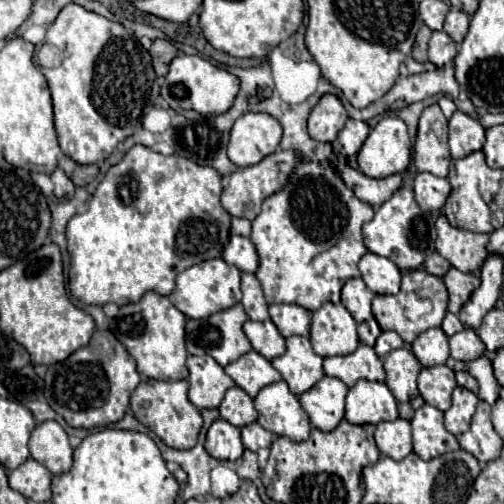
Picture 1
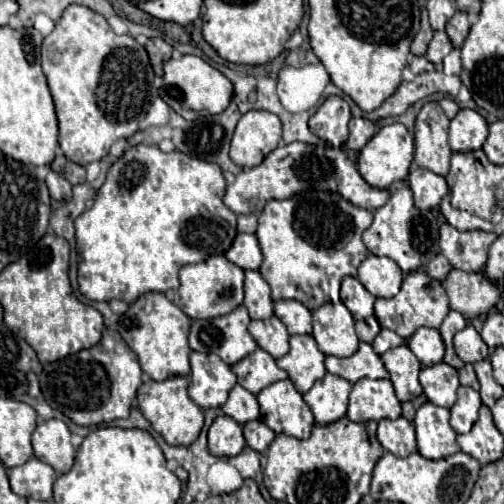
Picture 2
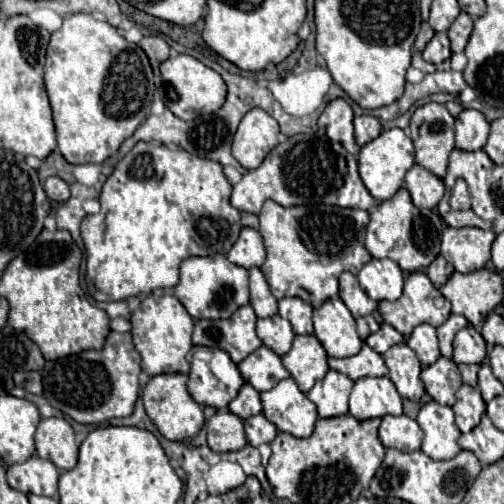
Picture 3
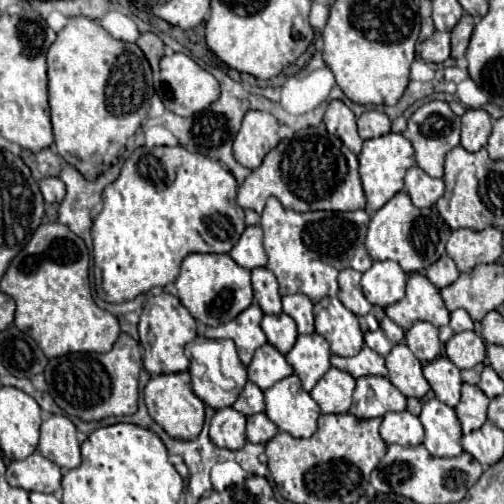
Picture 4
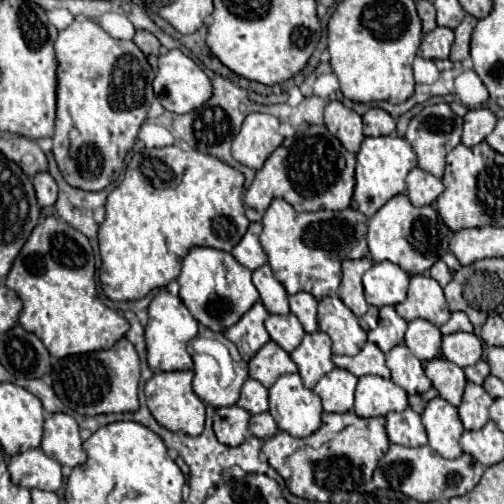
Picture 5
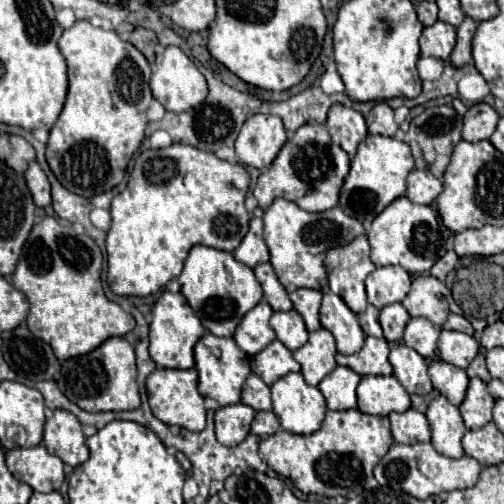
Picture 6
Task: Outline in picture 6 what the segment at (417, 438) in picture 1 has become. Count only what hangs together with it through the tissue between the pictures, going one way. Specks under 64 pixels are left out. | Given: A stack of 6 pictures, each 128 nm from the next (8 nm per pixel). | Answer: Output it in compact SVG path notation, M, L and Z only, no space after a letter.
M438 396L430 402L426 418L432 428L432 446L436 450L448 458L464 456L460 440L466 432L466 426L462 422L460 410L450 404L444 396Z

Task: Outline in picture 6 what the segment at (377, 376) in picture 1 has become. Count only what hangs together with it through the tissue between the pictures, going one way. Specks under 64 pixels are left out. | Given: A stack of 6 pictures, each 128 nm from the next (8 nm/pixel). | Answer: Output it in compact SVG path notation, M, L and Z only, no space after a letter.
M368 336L360 352L350 354L350 356L338 354L336 362L340 366L352 368L360 376L366 376L366 374L390 376L392 374L392 366L388 362L388 354L390 354L390 348L388 348L388 342L384 338Z

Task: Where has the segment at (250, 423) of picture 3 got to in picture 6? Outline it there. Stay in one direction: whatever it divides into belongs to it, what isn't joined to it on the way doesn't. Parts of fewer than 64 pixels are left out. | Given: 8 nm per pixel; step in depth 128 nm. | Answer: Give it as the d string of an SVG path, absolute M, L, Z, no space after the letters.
M256 412L254 416L254 422L252 422L252 434L260 436L260 438L266 438L266 436L272 436L274 432L280 430L280 422L276 418L274 412Z

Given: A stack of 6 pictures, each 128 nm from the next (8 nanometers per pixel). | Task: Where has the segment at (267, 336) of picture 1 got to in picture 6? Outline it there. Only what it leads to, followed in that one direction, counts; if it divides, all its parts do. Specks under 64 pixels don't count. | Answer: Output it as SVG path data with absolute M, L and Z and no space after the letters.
M296 310L274 312L270 326L276 332L276 338L290 350L298 350L308 342L308 330L302 316Z

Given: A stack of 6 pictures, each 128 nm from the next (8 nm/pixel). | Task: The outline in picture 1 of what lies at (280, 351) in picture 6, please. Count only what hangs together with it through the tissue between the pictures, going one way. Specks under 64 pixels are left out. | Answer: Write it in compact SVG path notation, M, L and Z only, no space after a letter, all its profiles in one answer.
M256 350L240 356L236 362L226 366L226 374L252 398L260 388L282 380L282 374L272 366L268 358L258 354Z

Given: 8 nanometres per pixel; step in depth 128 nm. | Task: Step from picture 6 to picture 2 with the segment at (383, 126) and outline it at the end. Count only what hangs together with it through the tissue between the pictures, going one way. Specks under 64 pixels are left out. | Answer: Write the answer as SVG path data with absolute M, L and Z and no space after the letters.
M352 118L350 120L350 138L348 138L348 148L350 150L360 150L364 144L376 134L374 122L366 118Z

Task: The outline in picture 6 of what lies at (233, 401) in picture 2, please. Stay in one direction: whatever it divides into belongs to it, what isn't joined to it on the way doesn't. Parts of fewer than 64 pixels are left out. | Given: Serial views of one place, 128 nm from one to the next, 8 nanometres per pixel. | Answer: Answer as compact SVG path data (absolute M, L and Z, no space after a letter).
M250 374L242 388L242 402L252 406L254 410L272 410L270 388L262 382L260 376Z

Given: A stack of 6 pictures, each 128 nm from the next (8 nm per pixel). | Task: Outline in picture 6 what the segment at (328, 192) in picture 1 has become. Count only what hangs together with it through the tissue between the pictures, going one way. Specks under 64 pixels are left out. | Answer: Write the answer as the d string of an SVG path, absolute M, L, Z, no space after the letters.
M276 198L272 206L264 212L264 242L270 250L270 264L284 288L294 292L298 288L326 288L326 270L322 266L324 252L330 246L350 242L352 238L364 234L362 222L350 218L342 208L330 208L326 212L306 212L298 204Z

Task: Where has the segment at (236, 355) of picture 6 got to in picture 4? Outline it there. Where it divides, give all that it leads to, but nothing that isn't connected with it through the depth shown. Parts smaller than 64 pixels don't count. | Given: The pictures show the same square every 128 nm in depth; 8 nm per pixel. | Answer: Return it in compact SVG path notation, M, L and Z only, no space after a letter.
M192 358L192 364L190 364L190 376L192 376L192 388L194 388L196 396L204 404L212 406L214 410L232 406L236 402L236 398L240 396L242 386L244 386L242 378L236 378L236 386L232 390L224 390L222 386L206 380L206 366L200 364L200 362L196 362L194 358Z

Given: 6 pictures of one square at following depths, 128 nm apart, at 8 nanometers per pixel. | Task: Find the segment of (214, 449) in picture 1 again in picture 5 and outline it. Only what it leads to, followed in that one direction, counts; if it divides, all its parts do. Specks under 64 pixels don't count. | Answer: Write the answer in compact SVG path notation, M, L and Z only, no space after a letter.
M240 406L218 408L214 414L214 432L216 438L226 446L238 446L248 434L250 412Z

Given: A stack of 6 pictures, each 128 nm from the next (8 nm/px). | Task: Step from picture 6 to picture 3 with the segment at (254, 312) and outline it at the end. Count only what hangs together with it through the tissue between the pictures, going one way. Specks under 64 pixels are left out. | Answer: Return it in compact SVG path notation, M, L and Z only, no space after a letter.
M250 304L238 308L226 320L198 320L194 326L192 342L208 348L224 348L232 360L240 364L248 354L262 346L256 334L256 314Z

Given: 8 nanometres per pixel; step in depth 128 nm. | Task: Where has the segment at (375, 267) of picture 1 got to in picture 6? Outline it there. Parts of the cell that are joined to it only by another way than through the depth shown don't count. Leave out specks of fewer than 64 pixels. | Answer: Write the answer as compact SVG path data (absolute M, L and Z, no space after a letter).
M376 268L366 278L368 302L376 308L402 302L410 290L410 282L412 278L404 268Z

